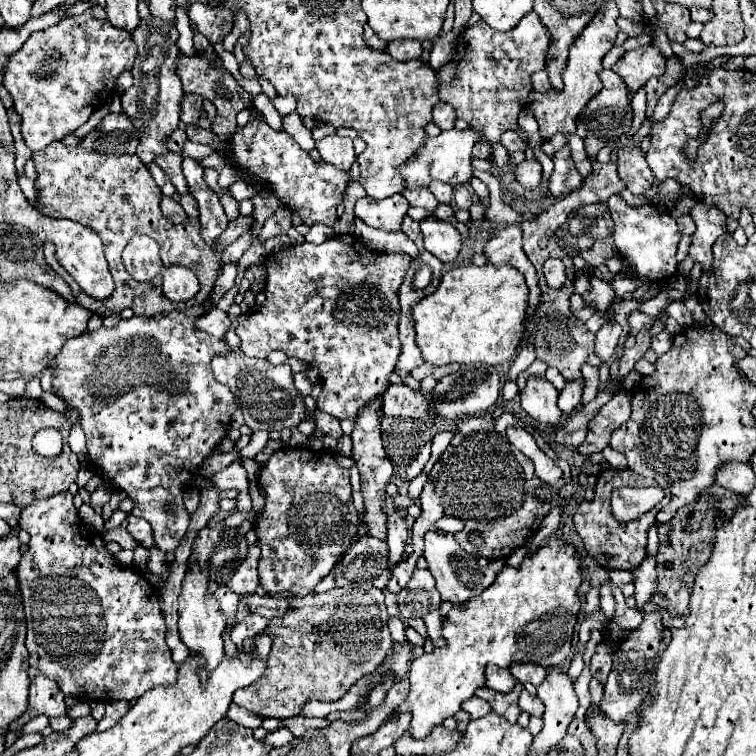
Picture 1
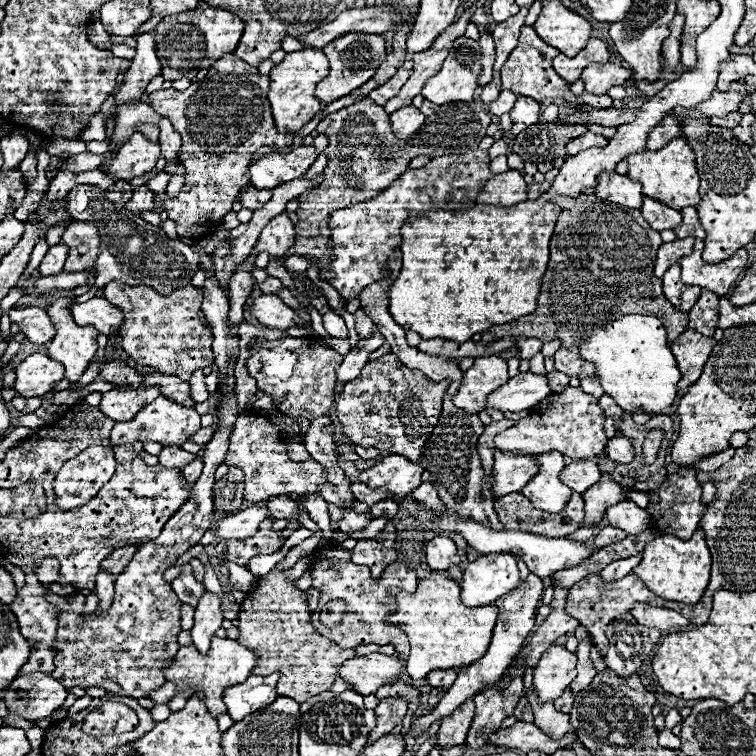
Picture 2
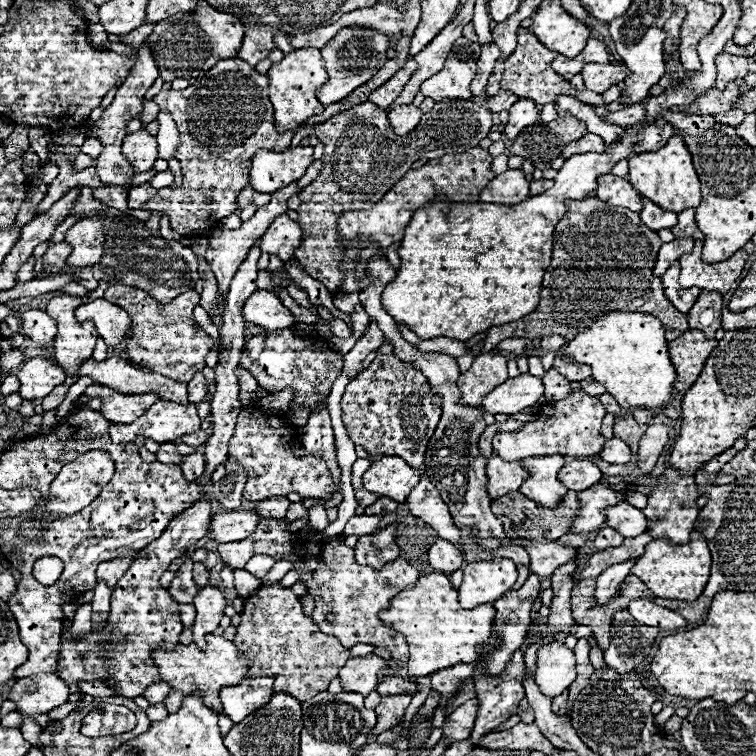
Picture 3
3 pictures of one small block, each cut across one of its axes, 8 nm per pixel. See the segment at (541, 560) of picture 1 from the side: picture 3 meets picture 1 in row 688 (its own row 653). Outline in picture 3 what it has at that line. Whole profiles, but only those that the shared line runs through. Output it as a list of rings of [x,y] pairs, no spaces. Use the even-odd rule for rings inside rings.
[[[432,572],[420,576],[414,582],[414,588],[398,592],[390,608],[378,612],[378,618],[394,628],[396,632],[404,634],[410,660],[408,660],[408,674],[410,676],[430,676],[438,670],[456,666],[456,664],[472,664],[476,662],[476,646],[486,642],[492,636],[492,622],[494,622],[494,606],[484,604],[472,610],[464,610],[458,604],[458,592],[452,590],[450,580],[446,574]]]

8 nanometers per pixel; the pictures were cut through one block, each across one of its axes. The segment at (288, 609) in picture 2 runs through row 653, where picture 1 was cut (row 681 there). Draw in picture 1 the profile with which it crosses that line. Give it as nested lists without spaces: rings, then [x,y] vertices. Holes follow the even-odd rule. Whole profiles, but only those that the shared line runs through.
[[[372,584],[336,586],[328,592],[294,598],[284,616],[272,618],[264,634],[272,636],[270,666],[260,680],[234,692],[234,704],[264,718],[296,716],[308,700],[340,700],[358,678],[374,672],[392,650],[384,592]]]

